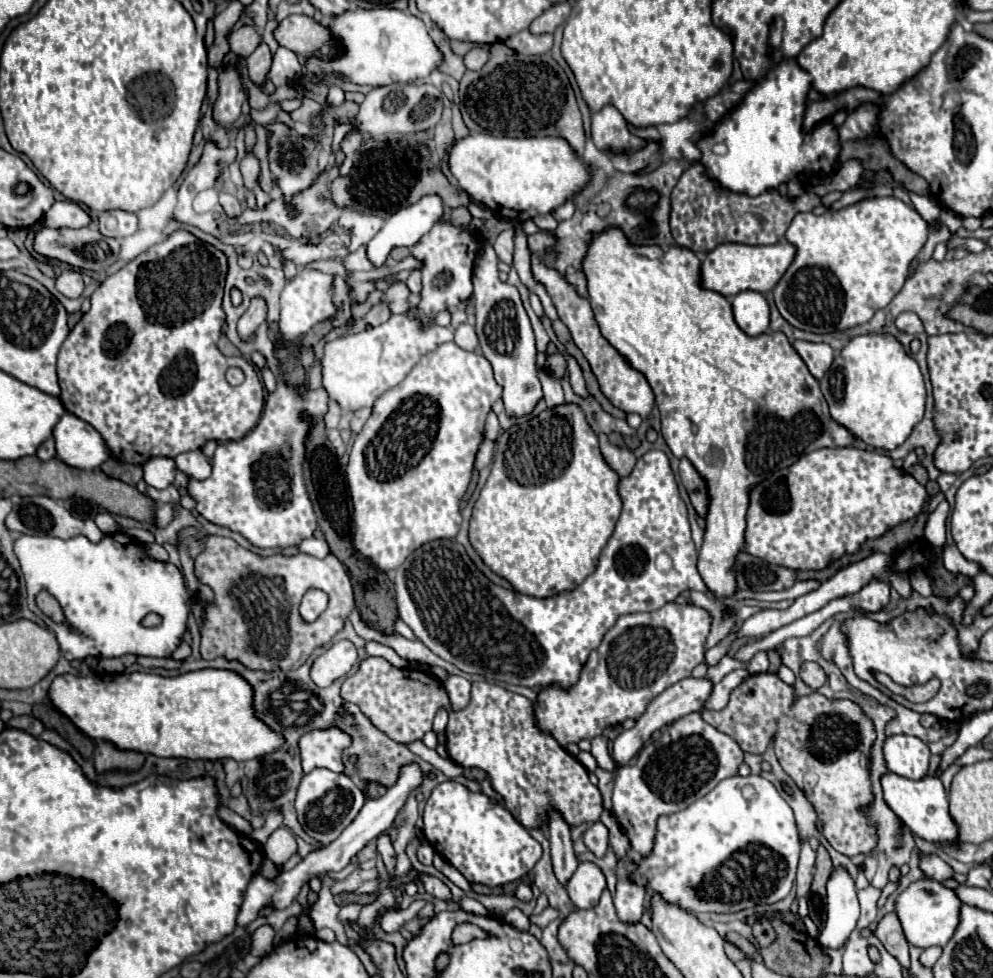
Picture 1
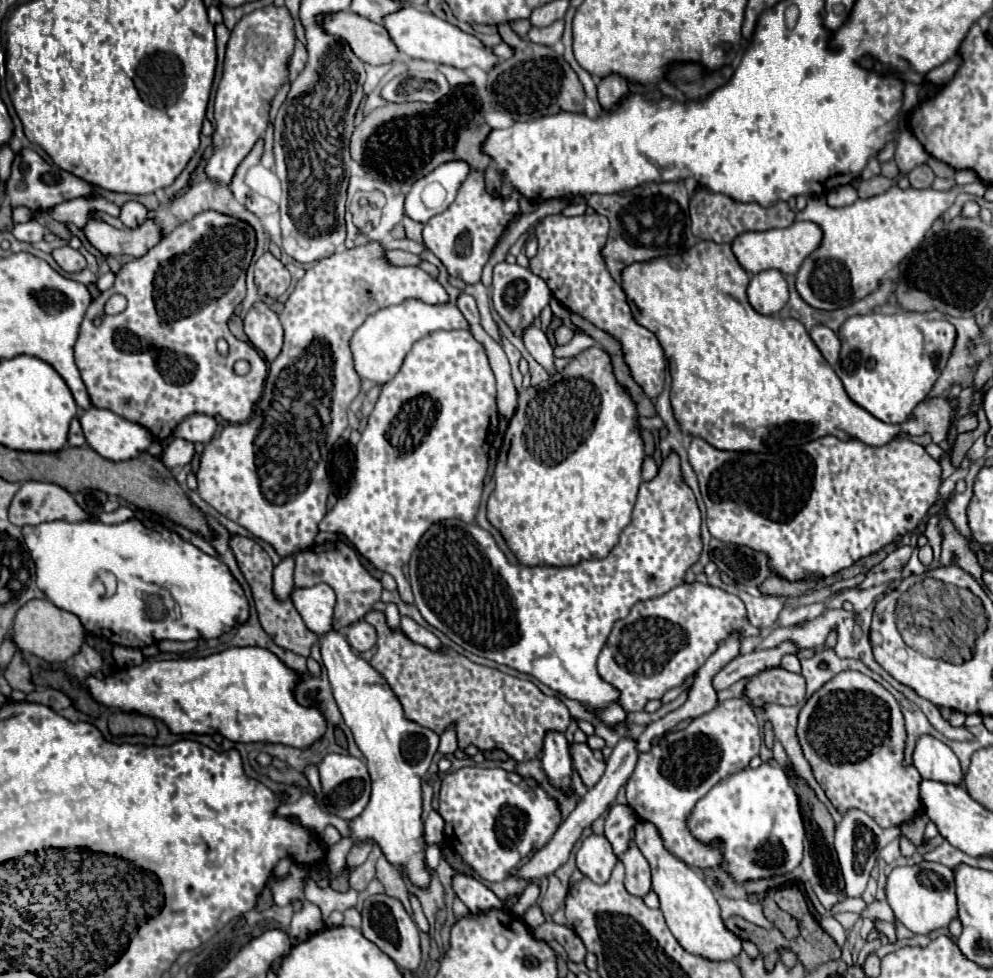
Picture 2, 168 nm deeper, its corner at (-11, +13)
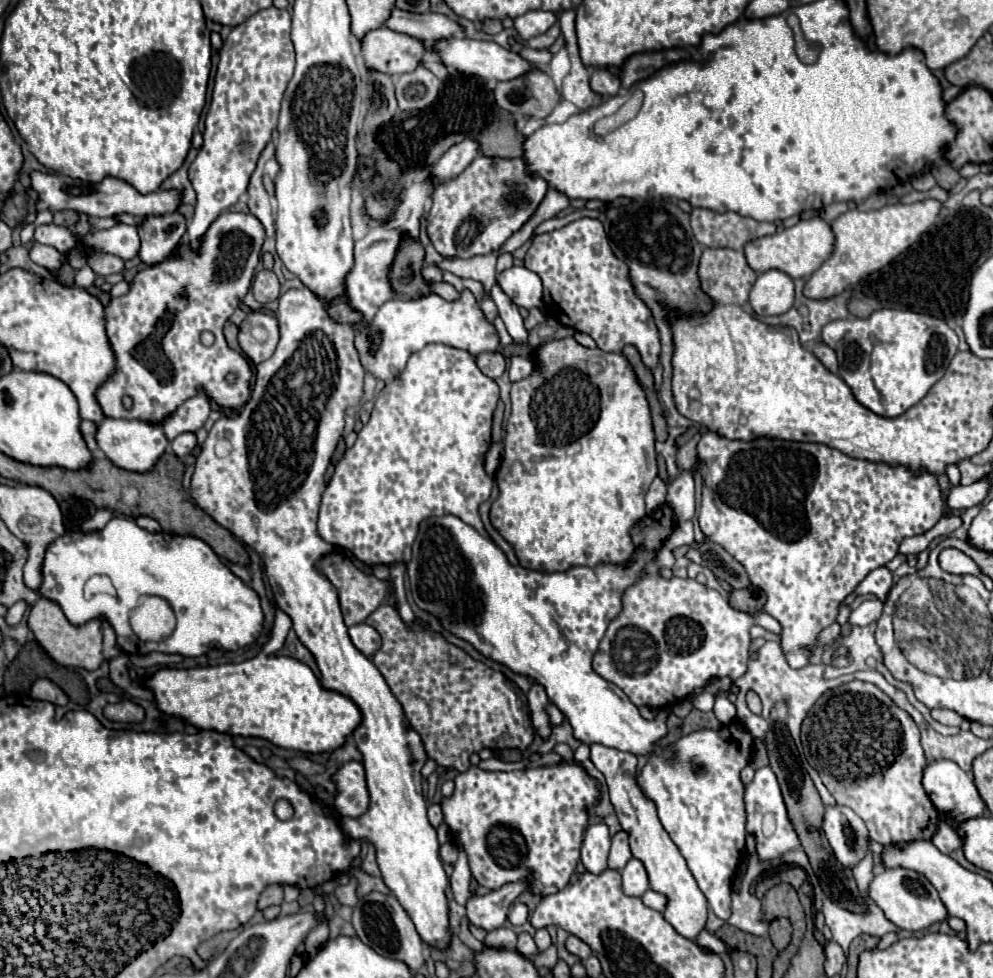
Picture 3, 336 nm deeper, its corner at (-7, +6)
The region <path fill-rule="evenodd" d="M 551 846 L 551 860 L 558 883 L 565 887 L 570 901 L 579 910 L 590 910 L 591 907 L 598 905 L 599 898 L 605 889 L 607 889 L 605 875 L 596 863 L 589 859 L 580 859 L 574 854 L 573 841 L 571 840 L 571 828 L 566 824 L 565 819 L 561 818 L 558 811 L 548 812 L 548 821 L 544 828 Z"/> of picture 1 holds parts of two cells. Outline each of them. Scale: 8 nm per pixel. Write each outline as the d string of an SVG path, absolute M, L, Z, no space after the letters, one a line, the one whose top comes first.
M558 811L548 812L548 821L544 828L551 846L551 860L558 883L566 887L571 875L577 870L580 858L574 854L571 828L561 818Z
M580 859L577 870L565 887L570 901L579 910L590 910L598 905L601 894L607 889L605 875L599 866L589 859L585 861Z

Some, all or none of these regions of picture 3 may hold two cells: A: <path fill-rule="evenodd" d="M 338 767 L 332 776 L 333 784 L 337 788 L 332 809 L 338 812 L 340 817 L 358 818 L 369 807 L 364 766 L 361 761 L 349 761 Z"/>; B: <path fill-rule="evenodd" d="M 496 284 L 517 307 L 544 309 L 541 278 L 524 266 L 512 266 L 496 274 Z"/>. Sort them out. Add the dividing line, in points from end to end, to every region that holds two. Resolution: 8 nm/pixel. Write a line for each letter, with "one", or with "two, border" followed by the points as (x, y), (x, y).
A: one
B: one

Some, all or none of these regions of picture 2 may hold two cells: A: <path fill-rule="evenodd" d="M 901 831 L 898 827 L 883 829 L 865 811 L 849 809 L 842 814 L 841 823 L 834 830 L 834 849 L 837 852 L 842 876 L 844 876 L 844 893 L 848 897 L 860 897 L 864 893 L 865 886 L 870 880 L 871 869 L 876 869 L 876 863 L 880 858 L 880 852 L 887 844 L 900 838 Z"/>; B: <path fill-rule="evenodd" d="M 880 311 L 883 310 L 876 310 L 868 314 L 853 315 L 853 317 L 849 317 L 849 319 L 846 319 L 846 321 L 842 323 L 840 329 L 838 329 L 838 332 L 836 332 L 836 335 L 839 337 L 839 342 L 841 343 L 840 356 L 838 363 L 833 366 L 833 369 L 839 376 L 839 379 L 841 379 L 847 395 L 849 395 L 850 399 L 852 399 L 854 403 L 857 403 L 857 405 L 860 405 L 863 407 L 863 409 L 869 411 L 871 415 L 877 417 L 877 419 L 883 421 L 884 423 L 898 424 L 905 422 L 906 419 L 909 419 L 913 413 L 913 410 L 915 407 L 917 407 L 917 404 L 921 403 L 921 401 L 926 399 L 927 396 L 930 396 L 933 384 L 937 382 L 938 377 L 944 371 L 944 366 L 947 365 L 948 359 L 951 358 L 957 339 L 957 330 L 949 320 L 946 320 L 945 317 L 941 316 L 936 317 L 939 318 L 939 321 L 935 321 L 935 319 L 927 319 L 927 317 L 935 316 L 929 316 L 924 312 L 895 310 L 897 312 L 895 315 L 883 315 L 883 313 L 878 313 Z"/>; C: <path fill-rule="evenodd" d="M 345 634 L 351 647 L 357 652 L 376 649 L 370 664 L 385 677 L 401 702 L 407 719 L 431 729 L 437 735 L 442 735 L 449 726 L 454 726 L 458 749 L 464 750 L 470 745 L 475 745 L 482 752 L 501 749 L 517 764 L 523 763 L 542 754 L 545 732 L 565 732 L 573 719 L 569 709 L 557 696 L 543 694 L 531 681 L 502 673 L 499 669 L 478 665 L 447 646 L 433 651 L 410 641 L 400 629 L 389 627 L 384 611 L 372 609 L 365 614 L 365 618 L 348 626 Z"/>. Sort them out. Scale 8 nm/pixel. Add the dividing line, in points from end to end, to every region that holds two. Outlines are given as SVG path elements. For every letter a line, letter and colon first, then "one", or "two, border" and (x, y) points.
A: one
B: one
C: two, border (363, 618), (376, 630), (375, 647)

